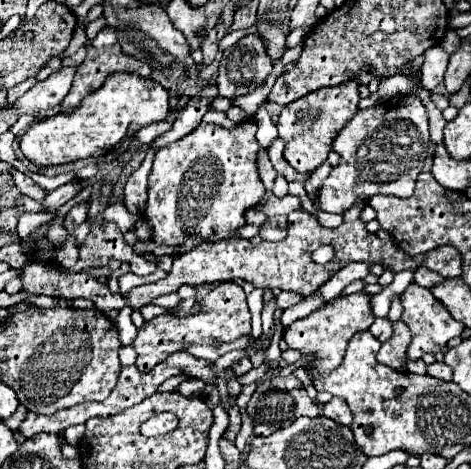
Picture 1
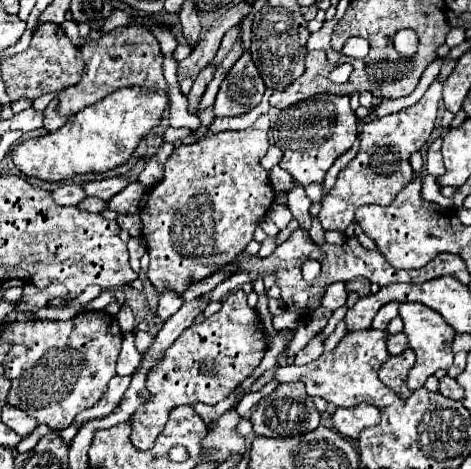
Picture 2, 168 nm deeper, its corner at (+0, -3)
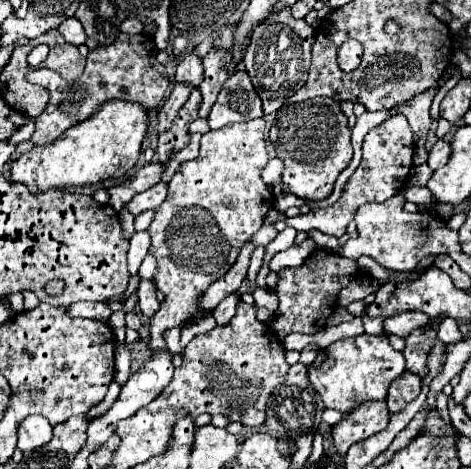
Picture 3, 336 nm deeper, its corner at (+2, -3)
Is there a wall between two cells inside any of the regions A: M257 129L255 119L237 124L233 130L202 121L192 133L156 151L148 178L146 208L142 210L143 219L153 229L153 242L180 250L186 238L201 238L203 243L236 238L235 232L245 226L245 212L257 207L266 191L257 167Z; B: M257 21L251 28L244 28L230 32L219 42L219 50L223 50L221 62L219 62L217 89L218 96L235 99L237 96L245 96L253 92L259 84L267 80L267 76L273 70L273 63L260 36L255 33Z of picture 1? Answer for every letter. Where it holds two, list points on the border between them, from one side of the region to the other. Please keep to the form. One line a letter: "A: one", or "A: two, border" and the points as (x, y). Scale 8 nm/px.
A: one
B: two, border (254, 33), (247, 33), (223, 52)

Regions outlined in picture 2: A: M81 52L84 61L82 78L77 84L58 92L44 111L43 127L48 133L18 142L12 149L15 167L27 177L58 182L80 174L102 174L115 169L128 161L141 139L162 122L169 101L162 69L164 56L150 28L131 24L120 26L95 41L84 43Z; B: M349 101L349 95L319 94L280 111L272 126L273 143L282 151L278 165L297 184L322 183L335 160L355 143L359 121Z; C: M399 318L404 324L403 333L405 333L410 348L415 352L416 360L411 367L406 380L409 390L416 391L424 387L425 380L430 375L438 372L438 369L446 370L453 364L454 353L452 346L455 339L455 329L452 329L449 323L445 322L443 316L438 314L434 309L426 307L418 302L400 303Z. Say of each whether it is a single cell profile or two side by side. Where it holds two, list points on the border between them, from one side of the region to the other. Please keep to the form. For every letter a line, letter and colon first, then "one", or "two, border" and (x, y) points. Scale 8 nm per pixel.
A: two, border (165, 90), (150, 91), (137, 85), (117, 88), (48, 132)
B: one
C: one

